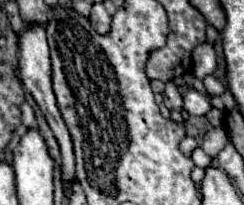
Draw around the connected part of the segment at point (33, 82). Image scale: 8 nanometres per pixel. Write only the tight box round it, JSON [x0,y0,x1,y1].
[19,27,75,183]

